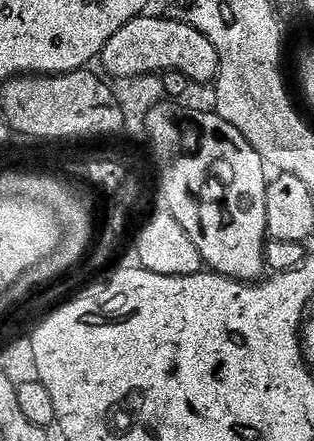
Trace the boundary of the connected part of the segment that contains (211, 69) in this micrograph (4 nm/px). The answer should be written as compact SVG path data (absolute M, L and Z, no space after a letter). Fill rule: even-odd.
M140 16L129 24L125 24L125 28L121 28L121 32L117 32L117 36L113 36L113 40L109 40L109 44L105 44L101 57L106 73L112 79L162 75L165 72L163 70L184 74L189 81L193 82L192 84L211 84L218 79L219 53L217 48L213 48L213 44L209 44L207 37L198 28L191 25L190 21L174 22L171 18L147 17Z

